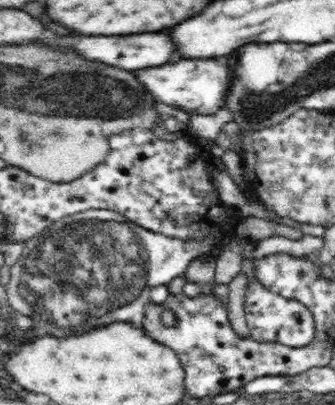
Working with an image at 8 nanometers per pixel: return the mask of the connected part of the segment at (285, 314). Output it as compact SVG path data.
M242 258L241 273L248 277L247 294L244 297L245 318L250 338L255 342L277 342L293 348L307 346L314 340L315 319L311 311L296 300L289 300L267 290L255 278L254 264L257 258Z

